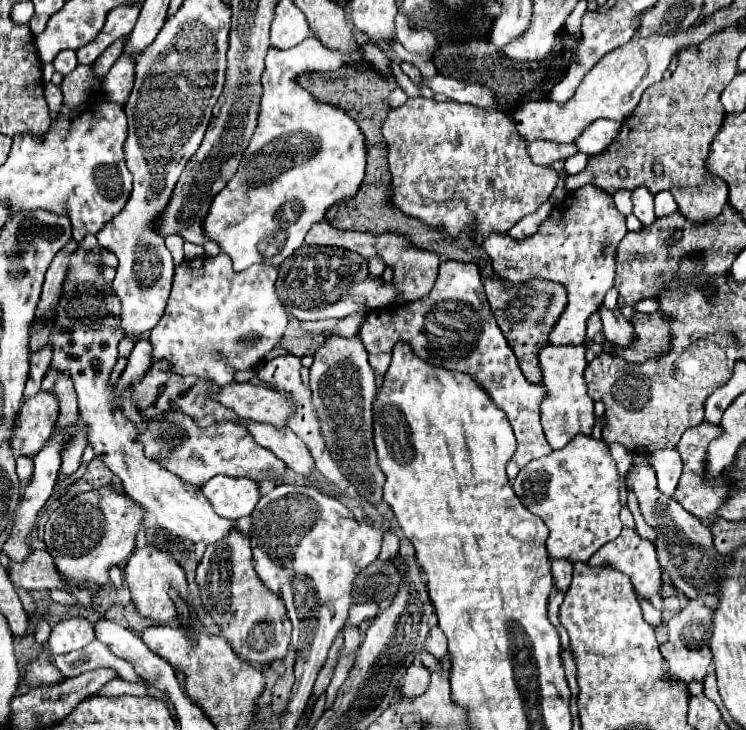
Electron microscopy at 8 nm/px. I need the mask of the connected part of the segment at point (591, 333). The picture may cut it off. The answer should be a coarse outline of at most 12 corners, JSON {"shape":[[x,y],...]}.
{"shape":[[591,315],[587,321],[587,337],[601,337],[601,319]]}

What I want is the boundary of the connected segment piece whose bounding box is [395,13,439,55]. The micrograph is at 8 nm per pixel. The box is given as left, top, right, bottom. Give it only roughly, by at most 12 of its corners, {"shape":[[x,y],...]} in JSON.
{"shape":[[401,13],[397,41],[411,53],[431,55],[439,44],[430,30],[411,29]]}

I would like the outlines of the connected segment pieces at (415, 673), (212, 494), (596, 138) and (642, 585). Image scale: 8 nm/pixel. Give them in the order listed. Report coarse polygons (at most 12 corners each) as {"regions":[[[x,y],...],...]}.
{"regions":[[[411,665],[401,683],[401,697],[415,699],[427,691],[429,671]],[[213,477],[201,487],[217,515],[251,515],[259,485],[247,477]],[[597,119],[577,137],[583,153],[599,155],[621,131],[621,123]],[[623,527],[589,565],[605,561],[651,597],[663,577],[655,545]]]}

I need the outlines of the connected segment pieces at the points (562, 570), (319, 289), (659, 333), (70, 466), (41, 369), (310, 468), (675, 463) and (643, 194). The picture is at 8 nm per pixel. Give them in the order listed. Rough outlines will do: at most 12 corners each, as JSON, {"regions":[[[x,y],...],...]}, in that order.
{"regions":[[[553,559],[555,587],[567,591],[573,565],[569,559]],[[309,245],[275,289],[299,321],[343,319],[397,299],[361,255]],[[637,313],[633,347],[607,347],[611,355],[643,363],[667,351],[665,317]],[[85,425],[77,439],[63,453],[61,475],[57,483],[65,481],[79,469],[81,455],[87,447]],[[51,343],[31,353],[25,399],[39,393],[53,357]],[[249,421],[253,439],[297,475],[309,477],[315,461],[289,427]],[[675,449],[647,457],[659,489],[673,495],[683,471]],[[637,187],[627,229],[639,231],[655,221],[653,195]]]}

